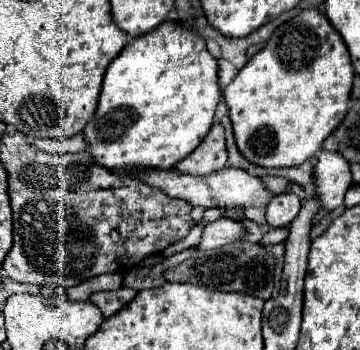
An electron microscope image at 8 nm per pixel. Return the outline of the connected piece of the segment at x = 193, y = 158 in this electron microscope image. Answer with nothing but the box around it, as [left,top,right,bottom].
[175,122,227,174]

